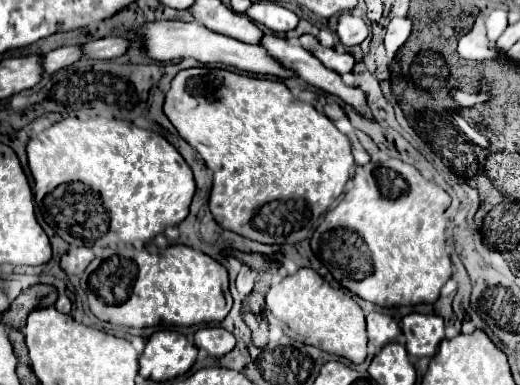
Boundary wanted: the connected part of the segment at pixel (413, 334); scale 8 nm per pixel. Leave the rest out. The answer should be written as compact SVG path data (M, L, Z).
M409 313L403 317L405 347L413 357L433 357L443 341L443 319L439 315Z

